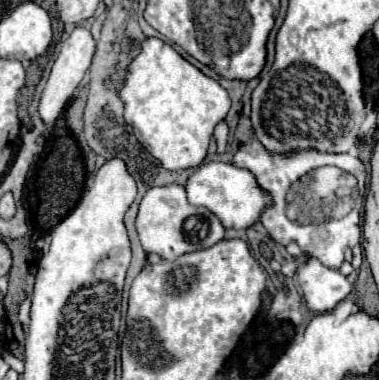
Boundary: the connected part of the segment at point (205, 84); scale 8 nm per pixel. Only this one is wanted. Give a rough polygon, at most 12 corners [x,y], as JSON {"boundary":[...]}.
{"boundary":[[146,37],[118,97],[164,169],[198,167],[224,87]]}

